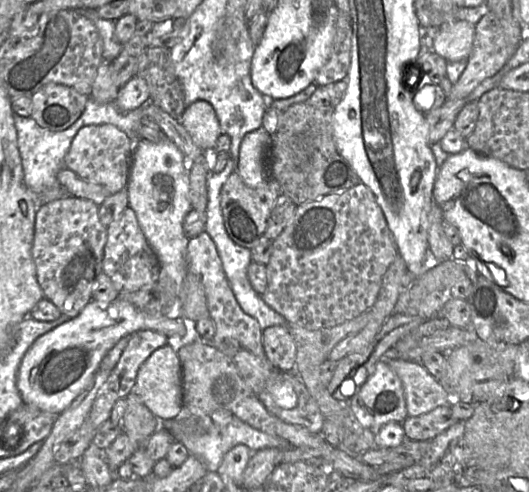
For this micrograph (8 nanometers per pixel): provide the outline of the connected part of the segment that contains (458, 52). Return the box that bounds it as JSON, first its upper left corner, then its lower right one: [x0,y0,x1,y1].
[432,20,475,62]

